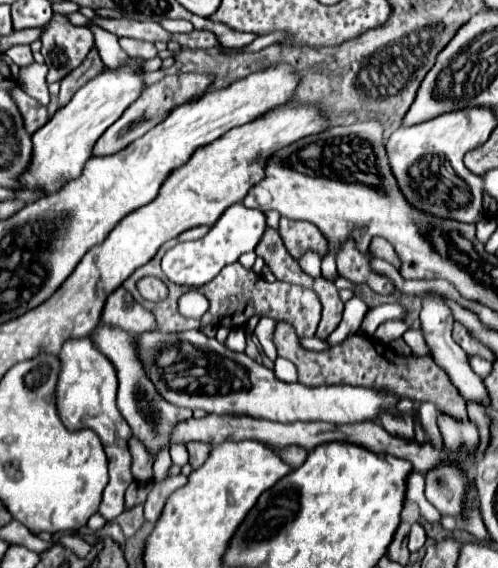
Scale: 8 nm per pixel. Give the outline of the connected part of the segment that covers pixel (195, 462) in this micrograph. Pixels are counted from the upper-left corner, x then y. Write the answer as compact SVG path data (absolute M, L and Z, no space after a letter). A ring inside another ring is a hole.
M188 442L186 450L188 450L188 456L190 456L190 466L196 470L204 464L204 460L208 458L212 446L206 444L206 442Z

